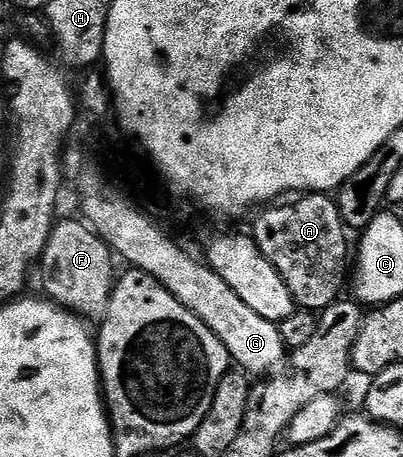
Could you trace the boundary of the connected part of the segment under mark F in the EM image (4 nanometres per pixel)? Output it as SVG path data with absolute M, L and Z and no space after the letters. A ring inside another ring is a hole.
M80 218L63 219L54 222L53 232L51 237L47 237L47 245L39 260L44 294L59 307L64 307L86 320L100 321L105 318L113 296L115 252L97 236L88 222Z

